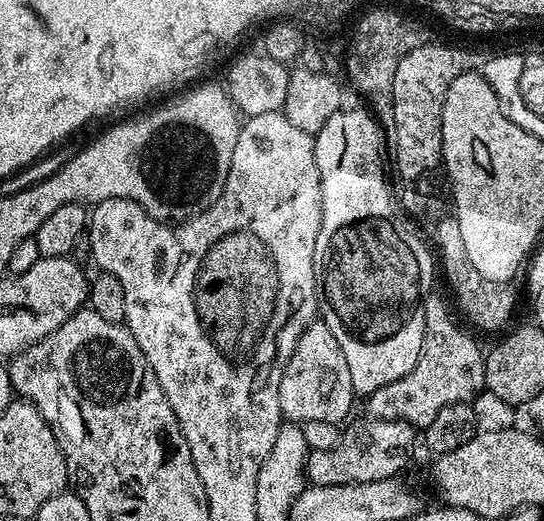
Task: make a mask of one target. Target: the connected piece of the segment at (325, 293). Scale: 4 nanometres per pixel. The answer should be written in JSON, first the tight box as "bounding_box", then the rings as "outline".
{"bounding_box":[314,106,436,398],"outline":[[[362,106],[343,107],[332,114],[332,118],[328,118],[314,136],[322,203],[314,251],[318,312],[328,330],[332,330],[340,350],[344,350],[348,374],[352,377],[352,390],[358,398],[371,396],[380,390],[380,386],[388,386],[388,382],[404,378],[404,374],[416,366],[424,342],[424,301],[431,295],[434,272],[436,276],[436,260],[431,249],[422,245],[423,237],[417,231],[414,233],[406,229],[407,221],[400,215],[395,197],[394,200],[390,197],[390,188],[382,173],[382,144],[384,140],[377,119]]]}

